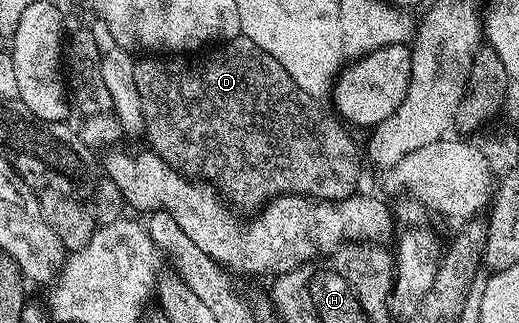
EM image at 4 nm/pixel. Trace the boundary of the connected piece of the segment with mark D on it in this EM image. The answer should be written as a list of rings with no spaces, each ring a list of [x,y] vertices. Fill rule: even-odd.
[[[242,36],[200,56],[142,58],[145,58],[142,62],[141,59],[134,61],[133,67],[135,88],[139,88],[145,117],[144,137],[153,145],[150,146],[152,153],[160,156],[173,170],[186,176],[200,176],[216,184],[222,195],[233,197],[248,212],[256,211],[280,194],[338,202],[358,193],[361,158],[357,155],[356,144],[339,123],[332,122],[321,111],[322,103],[299,88],[283,64],[279,64],[275,56],[263,52],[259,44]]]

